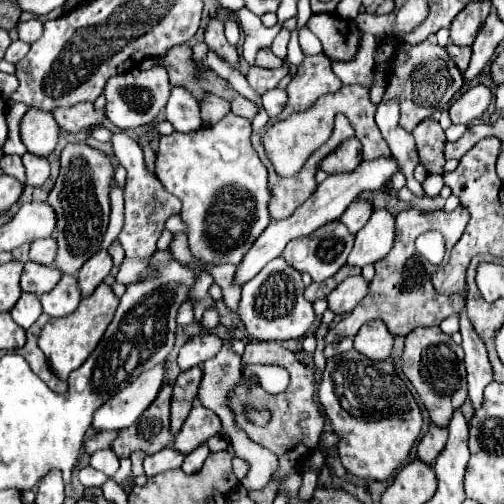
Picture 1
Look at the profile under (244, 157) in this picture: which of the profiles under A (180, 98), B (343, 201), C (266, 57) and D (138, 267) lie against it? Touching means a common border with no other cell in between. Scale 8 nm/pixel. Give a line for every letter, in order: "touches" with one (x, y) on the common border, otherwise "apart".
A: touches (188, 132)
B: touches (253, 242)
C: apart
D: touches (169, 191)

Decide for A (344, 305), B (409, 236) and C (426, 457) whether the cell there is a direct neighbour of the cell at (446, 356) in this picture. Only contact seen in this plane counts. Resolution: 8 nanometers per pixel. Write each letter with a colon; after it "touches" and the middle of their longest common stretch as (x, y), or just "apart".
A: apart
B: touches (421, 326)
C: touches (439, 426)

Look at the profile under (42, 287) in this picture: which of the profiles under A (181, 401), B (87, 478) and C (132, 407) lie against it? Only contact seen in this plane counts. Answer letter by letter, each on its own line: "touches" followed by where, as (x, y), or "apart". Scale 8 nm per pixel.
A: apart
B: apart
C: apart

